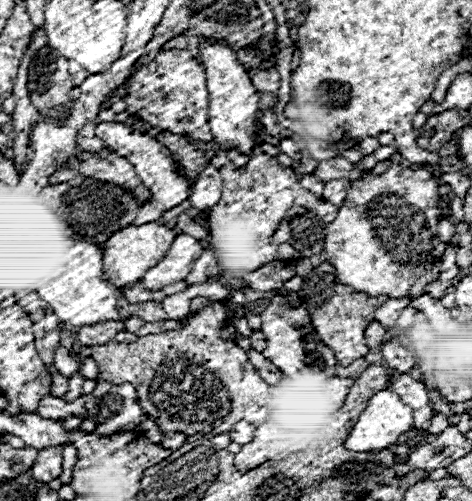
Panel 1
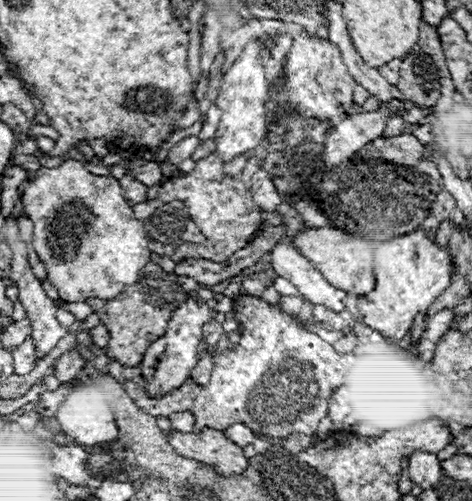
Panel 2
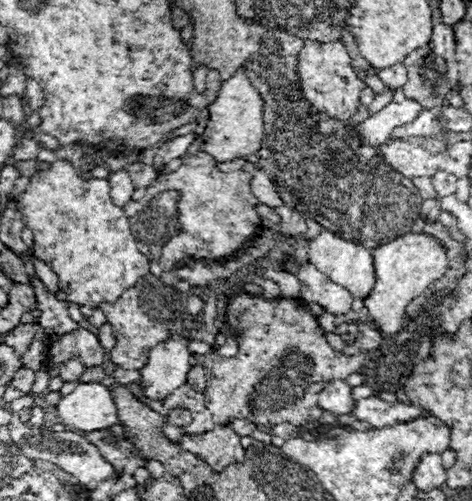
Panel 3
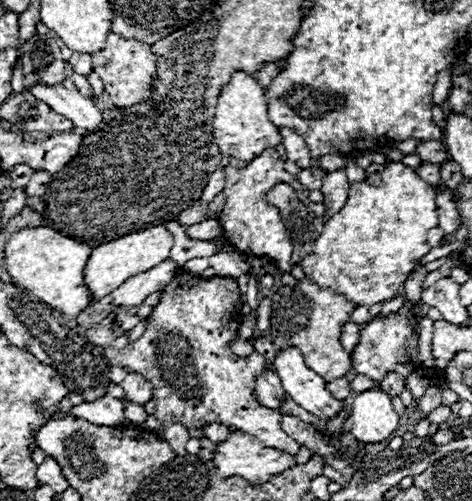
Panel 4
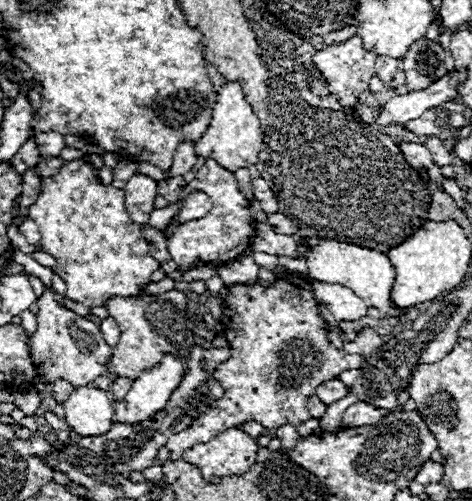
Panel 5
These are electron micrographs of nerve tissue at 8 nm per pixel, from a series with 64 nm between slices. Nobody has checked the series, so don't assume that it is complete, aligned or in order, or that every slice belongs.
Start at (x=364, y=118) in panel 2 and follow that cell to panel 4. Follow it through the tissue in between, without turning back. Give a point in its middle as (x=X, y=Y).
(x=78, y=108)

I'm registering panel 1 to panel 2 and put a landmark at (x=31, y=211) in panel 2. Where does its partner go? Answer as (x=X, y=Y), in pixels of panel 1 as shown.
(x=437, y=215)

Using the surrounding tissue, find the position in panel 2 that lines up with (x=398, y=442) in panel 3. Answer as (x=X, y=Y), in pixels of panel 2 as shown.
(x=397, y=443)

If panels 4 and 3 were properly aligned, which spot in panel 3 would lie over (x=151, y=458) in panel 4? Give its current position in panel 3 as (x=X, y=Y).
(x=307, y=455)

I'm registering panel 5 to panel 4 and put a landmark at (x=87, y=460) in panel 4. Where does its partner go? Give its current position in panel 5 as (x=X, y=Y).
(x=387, y=459)

